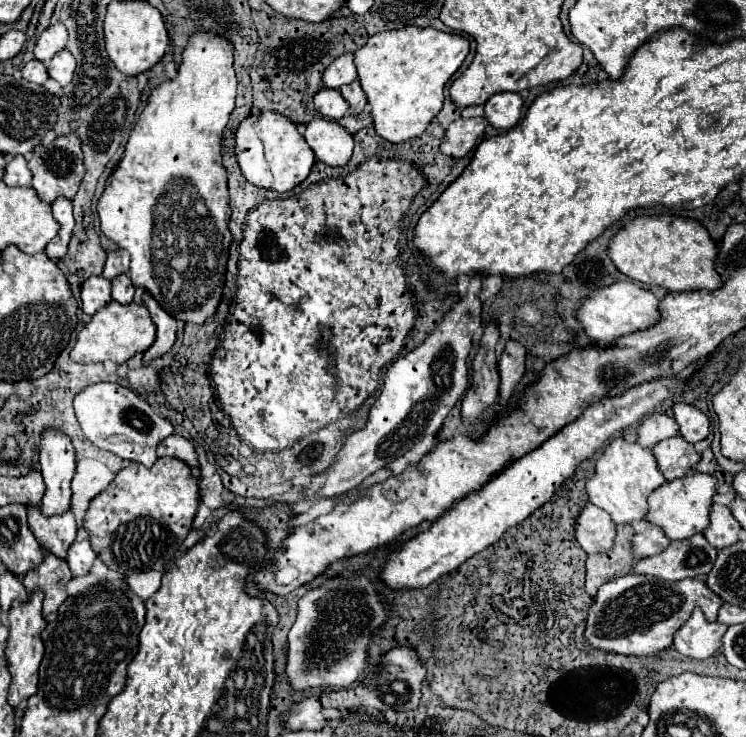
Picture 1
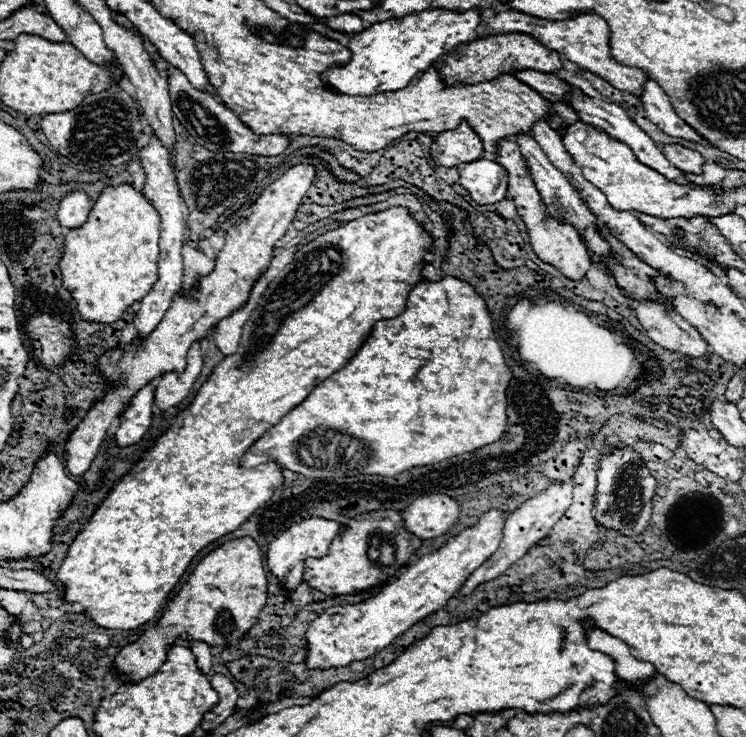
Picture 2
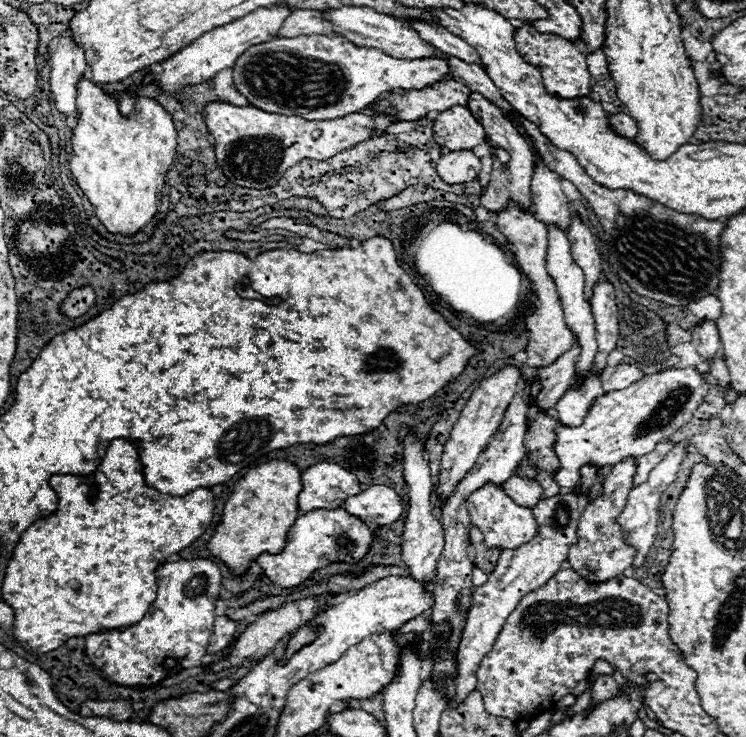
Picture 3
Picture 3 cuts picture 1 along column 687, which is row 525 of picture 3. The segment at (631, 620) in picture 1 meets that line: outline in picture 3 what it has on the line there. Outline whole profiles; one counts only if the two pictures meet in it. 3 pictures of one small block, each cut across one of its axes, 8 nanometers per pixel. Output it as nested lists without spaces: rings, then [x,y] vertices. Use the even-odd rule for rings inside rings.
[[[634,458],[622,460],[620,464],[612,466],[606,480],[602,482],[602,494],[596,500],[588,502],[588,506],[584,508],[584,512],[580,516],[578,542],[570,548],[568,562],[580,576],[586,576],[586,580],[590,580],[590,582],[602,582],[602,580],[610,580],[614,576],[620,576],[624,570],[628,570],[634,564],[636,548],[632,548],[624,540],[622,528],[620,528],[620,524],[616,524],[620,512],[626,506],[626,498],[628,498],[628,492],[632,488],[634,472],[636,472]]]

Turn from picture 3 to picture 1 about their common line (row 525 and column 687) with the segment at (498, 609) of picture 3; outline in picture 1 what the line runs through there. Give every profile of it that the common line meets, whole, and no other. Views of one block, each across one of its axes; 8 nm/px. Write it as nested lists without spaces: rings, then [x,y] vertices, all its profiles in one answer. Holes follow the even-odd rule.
[[[694,534],[686,540],[674,540],[670,546],[646,560],[634,562],[636,574],[648,574],[662,580],[702,578],[712,570],[718,550],[712,548],[702,534]]]

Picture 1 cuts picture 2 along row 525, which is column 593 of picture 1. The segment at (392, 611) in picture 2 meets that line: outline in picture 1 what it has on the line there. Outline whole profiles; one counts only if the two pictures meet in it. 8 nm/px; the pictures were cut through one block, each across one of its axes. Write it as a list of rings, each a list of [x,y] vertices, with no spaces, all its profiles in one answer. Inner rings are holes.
[[[616,438],[598,458],[596,474],[586,482],[586,492],[590,502],[606,510],[616,526],[624,526],[636,520],[646,520],[646,512],[648,512],[646,498],[664,482],[666,478],[658,470],[654,454],[650,450],[642,448],[640,444],[628,444],[624,442],[624,438]]]

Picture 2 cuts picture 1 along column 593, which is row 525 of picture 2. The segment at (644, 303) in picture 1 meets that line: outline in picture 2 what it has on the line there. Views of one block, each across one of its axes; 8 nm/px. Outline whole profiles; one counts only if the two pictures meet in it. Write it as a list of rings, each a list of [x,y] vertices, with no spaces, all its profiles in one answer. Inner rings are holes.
[[[308,518],[298,524],[292,524],[286,532],[282,532],[276,540],[270,542],[268,552],[266,552],[266,566],[268,570],[278,578],[284,590],[294,592],[302,582],[302,572],[304,572],[304,562],[306,558],[322,558],[328,554],[328,548],[336,534],[340,532],[340,524],[334,520],[324,520],[324,518]]]

